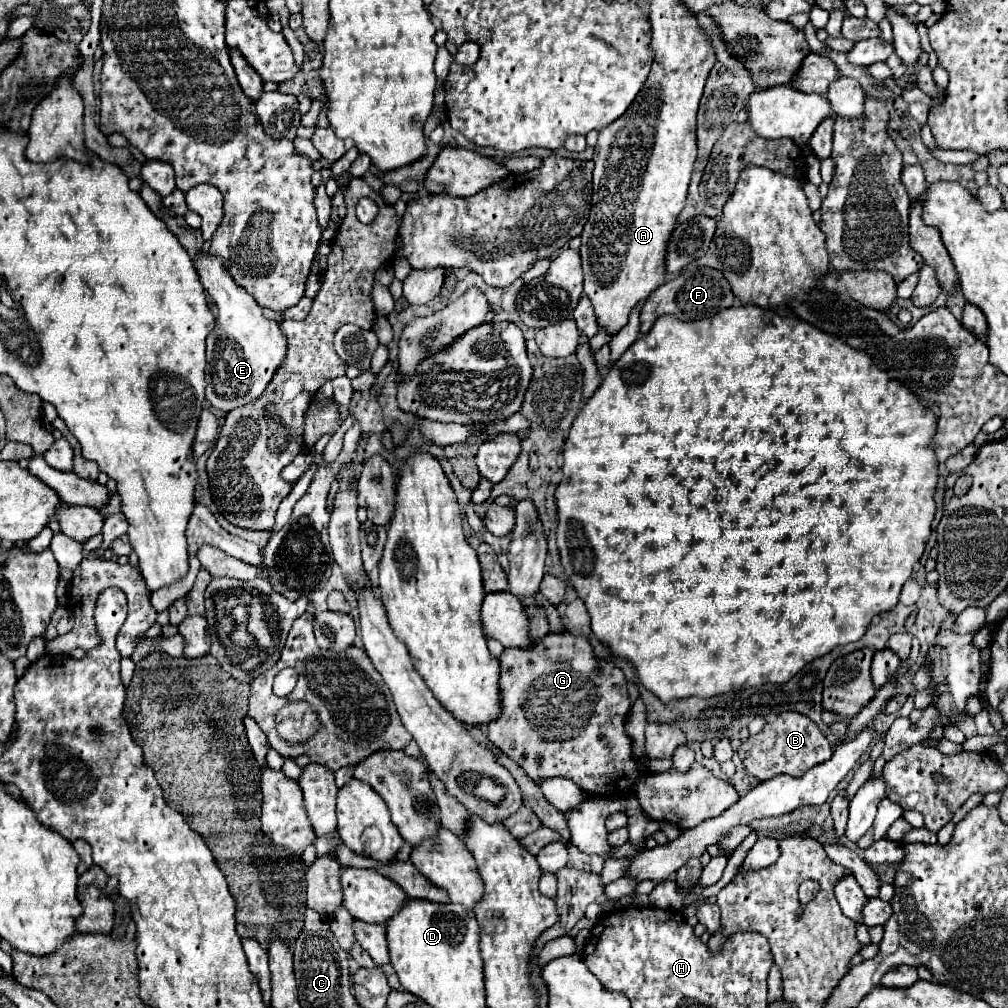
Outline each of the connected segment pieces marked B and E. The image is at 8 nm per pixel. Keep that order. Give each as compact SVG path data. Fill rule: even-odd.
M787 710L781 712L775 722L767 722L759 734L753 734L745 742L741 742L737 754L743 762L745 772L757 782L765 782L777 774L803 776L809 768L829 760L833 754L833 746L821 734L815 722L801 716L799 712Z
M201 254L195 260L195 268L201 276L205 290L219 308L217 326L207 338L205 396L213 408L231 412L233 408L253 402L265 392L267 384L271 382L277 368L285 360L287 342L279 324L275 320L265 318L255 298L245 290L241 290L241 286L237 286L233 278L225 274L221 258L213 258L211 254Z

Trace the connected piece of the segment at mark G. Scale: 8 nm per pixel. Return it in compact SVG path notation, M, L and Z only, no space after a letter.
M569 632L547 634L533 650L505 648L501 654L501 718L487 726L487 738L493 748L509 756L525 774L541 784L545 778L569 778L583 792L591 796L627 796L633 794L639 800L639 808L655 822L673 822L681 830L695 828L697 824L723 814L731 808L739 794L737 790L713 776L711 770L695 762L687 772L675 768L663 774L643 772L631 754L631 738L625 732L625 718L631 710L627 694L627 680L619 668L595 656L585 636L571 636Z

